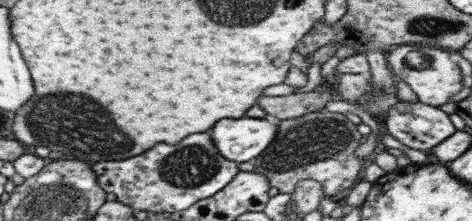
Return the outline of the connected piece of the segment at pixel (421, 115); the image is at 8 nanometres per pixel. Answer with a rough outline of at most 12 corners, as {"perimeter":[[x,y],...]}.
{"perimeter":[[398,99],[379,123],[384,133],[420,152],[455,132],[448,114]]}

